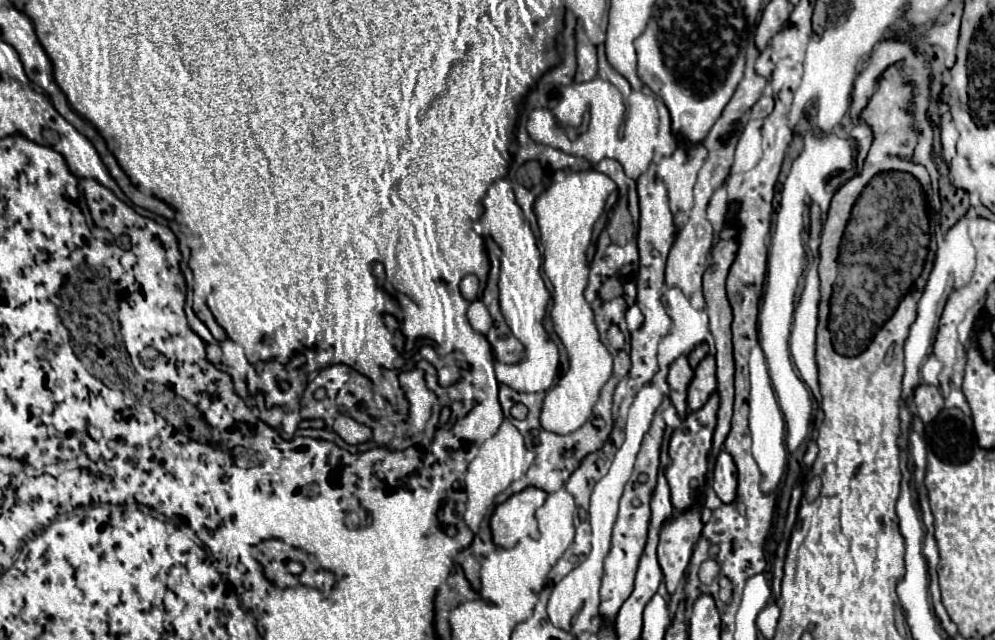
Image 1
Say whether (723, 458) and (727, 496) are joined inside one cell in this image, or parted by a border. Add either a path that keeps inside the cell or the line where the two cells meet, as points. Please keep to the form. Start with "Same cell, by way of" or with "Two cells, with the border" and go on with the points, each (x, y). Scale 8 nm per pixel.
Same cell, by way of (729, 494)

